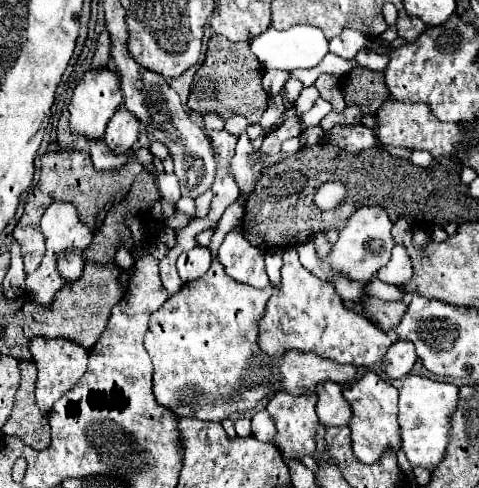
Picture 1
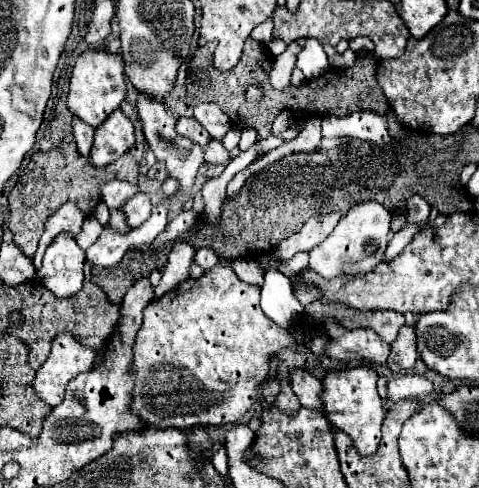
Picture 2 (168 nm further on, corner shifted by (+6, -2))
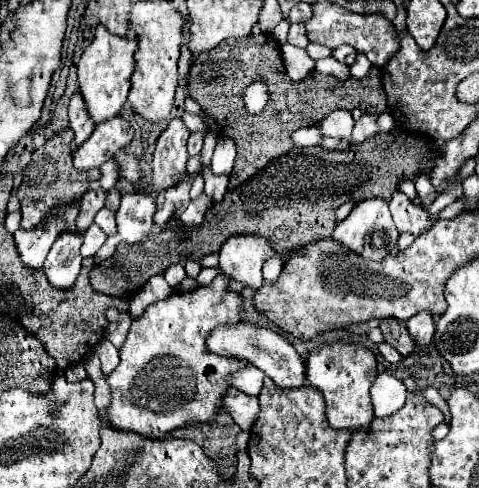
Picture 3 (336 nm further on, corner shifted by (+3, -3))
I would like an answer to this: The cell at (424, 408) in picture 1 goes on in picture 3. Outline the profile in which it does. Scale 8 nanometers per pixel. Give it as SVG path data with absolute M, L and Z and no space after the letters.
M380 373L374 379L370 393L372 393L372 403L374 403L374 415L388 417L404 407L408 389L398 377L390 373Z

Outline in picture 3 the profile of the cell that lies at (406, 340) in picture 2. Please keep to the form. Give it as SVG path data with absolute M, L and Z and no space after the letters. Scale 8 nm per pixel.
M428 313L414 315L412 319L406 321L406 329L410 331L410 335L416 341L418 349L428 347L432 337L434 337L434 317L428 315Z

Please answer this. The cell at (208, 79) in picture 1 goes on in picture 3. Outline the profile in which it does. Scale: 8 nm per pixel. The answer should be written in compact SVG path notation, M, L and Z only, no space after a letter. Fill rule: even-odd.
M270 33L226 39L214 49L200 53L188 73L188 93L210 117L218 121L222 133L236 141L238 157L230 175L228 189L240 185L256 171L264 169L272 159L288 153L294 147L290 141L292 131L322 121L334 109L352 111L360 107L364 113L384 113L388 109L382 89L382 71L378 67L370 67L368 75L362 79L350 75L346 81L340 81L332 75L312 71L306 81L294 83L284 71L278 43L272 39ZM224 49L230 55L224 57ZM252 81L266 81L272 95L264 111L256 115L246 113L242 101L244 89Z

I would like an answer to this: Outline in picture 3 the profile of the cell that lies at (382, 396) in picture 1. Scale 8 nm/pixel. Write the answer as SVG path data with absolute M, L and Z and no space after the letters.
M360 343L322 345L320 349L312 351L306 361L306 377L324 395L326 415L328 415L332 429L356 431L356 429L370 427L370 423L374 421L370 387L376 375L378 375L376 357L370 349L366 349Z

